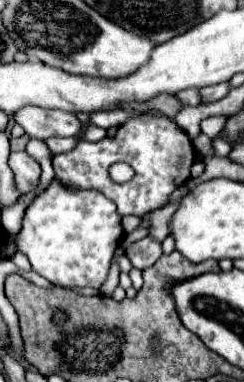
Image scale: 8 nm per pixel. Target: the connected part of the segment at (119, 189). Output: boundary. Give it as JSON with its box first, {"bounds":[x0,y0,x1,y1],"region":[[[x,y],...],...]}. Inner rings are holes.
{"bounds":[53,117,195,215],"region":[[[137,117],[123,123],[115,137],[105,137],[97,143],[79,141],[69,153],[55,155],[53,167],[55,177],[67,187],[95,189],[117,205],[119,215],[147,215],[153,209],[165,207],[171,193],[189,181],[191,165],[195,163],[195,149],[189,135],[167,117]],[[113,163],[127,163],[133,167],[135,175],[127,183],[115,183],[109,175]]]}

